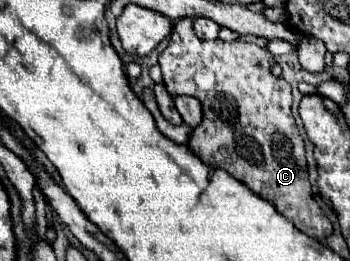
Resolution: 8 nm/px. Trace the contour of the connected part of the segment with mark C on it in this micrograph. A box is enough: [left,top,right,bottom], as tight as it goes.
[160,17,332,239]

